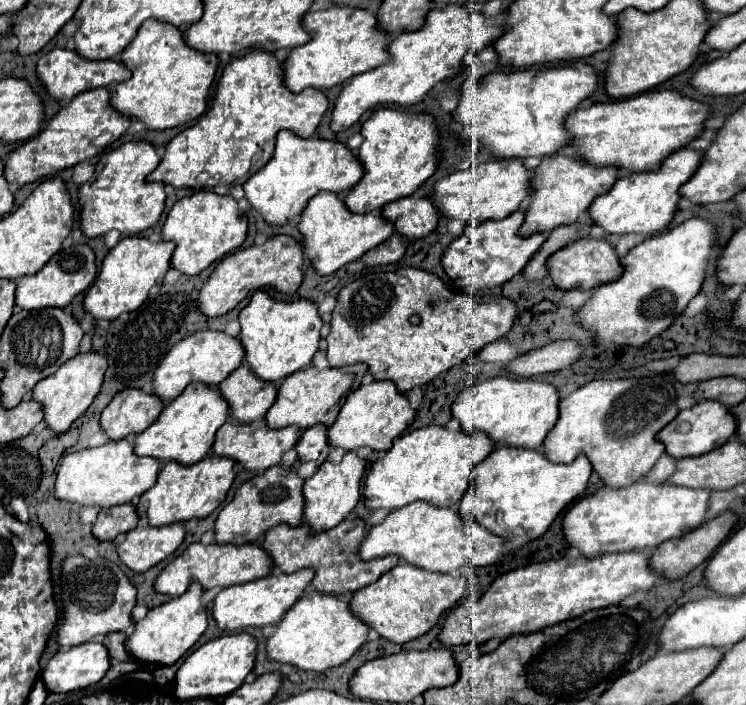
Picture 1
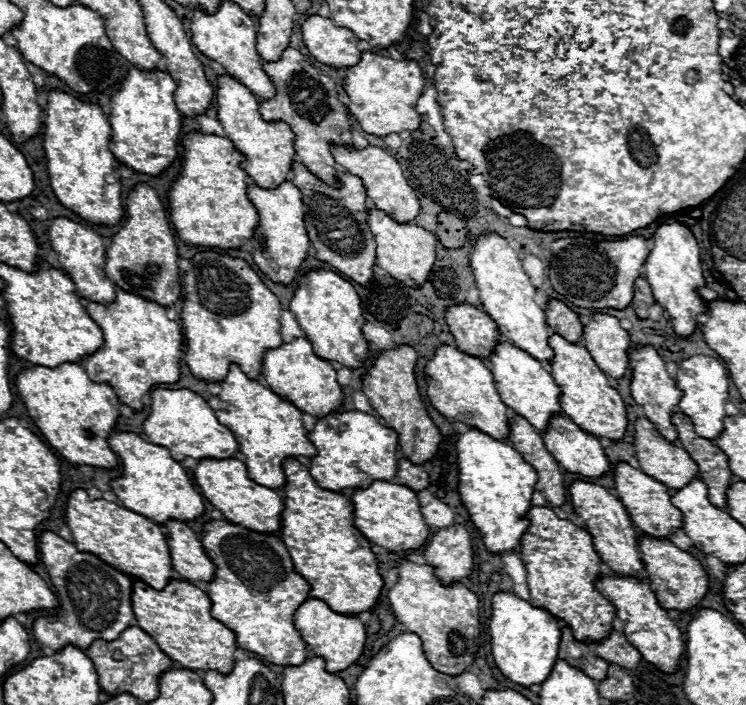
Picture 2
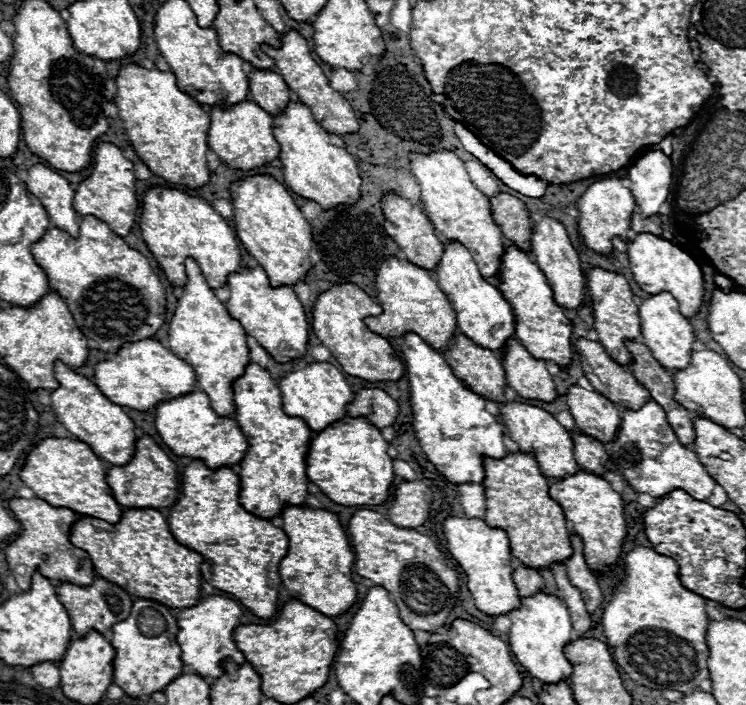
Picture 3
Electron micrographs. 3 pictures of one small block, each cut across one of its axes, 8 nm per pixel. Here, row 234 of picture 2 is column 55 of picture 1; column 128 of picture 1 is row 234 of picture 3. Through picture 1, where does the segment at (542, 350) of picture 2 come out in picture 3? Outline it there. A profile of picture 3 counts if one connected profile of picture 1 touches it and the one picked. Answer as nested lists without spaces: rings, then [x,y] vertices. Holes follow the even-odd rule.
[[[452,150],[434,152],[410,152],[410,172],[420,184],[422,206],[434,228],[446,240],[458,240],[472,252],[476,264],[480,264],[480,274],[496,278],[500,268],[500,258],[504,252],[504,236],[490,214],[490,200],[484,196],[470,180],[462,160]]]

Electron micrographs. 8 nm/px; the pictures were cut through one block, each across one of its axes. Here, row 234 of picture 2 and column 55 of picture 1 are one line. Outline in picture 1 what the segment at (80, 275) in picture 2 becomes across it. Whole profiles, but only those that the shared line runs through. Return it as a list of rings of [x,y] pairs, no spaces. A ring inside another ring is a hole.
[[[52,50],[44,54],[38,60],[36,66],[36,76],[42,84],[42,88],[56,100],[70,100],[80,92],[92,90],[92,88],[112,88],[114,84],[120,84],[122,80],[130,78],[130,70],[122,66],[118,60],[86,60],[74,50]]]

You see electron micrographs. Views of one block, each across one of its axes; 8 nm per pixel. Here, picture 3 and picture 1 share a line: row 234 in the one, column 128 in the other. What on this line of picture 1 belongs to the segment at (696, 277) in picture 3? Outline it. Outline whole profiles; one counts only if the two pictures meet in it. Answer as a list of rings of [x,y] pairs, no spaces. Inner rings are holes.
[[[194,584],[186,594],[158,606],[152,608],[144,620],[136,622],[134,632],[128,636],[126,640],[126,650],[128,654],[138,660],[138,662],[146,662],[146,664],[158,664],[158,666],[172,666],[176,664],[202,636],[202,632],[208,626],[208,618],[206,618],[206,608],[202,604],[202,588],[198,584]]]

